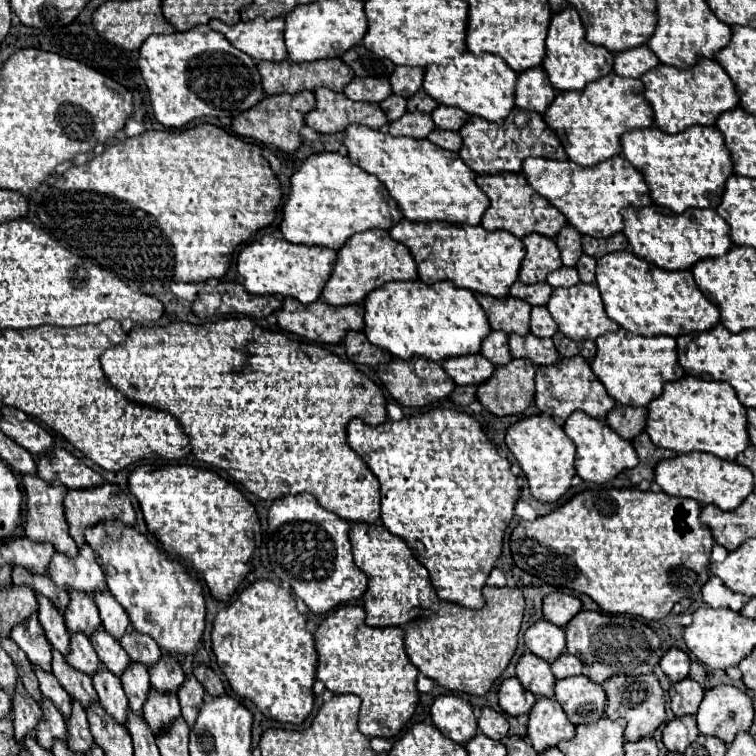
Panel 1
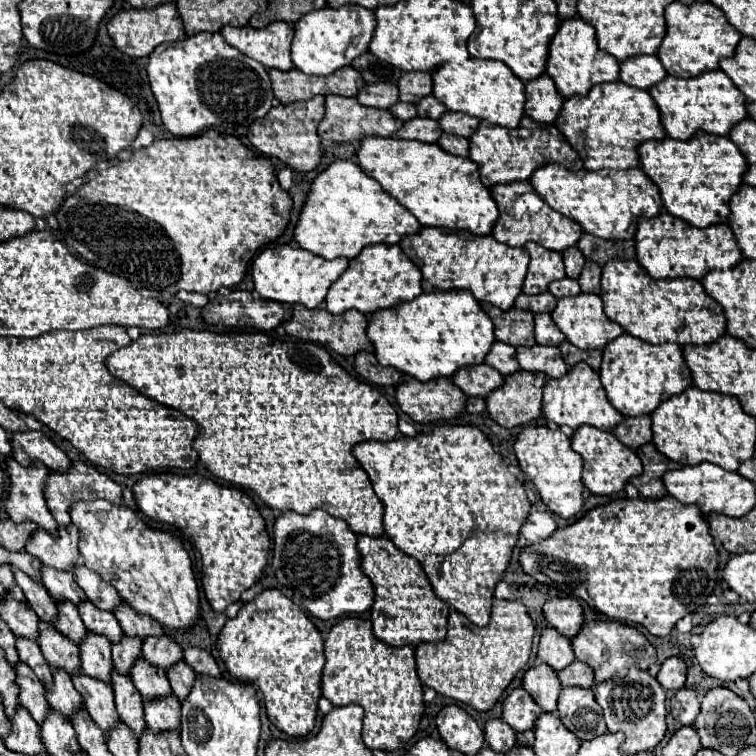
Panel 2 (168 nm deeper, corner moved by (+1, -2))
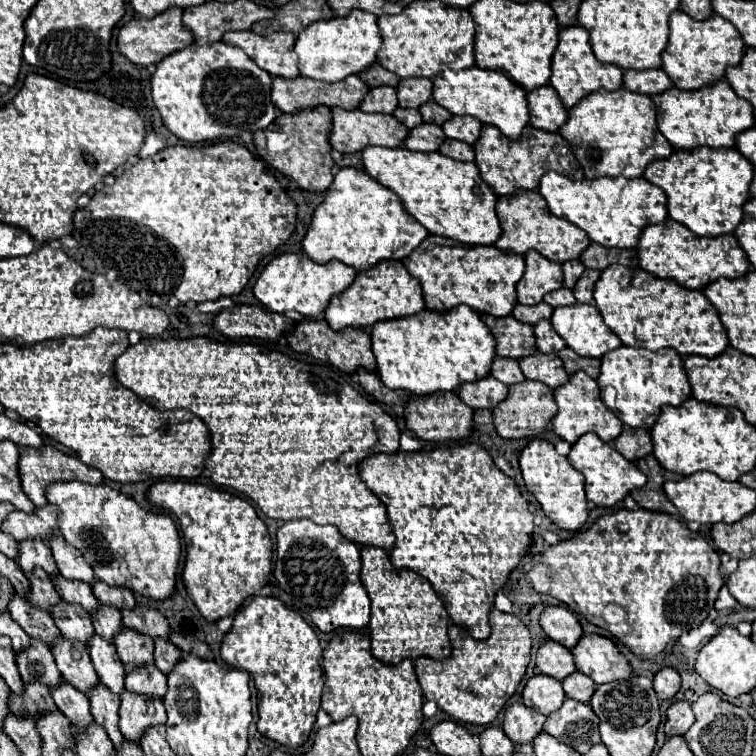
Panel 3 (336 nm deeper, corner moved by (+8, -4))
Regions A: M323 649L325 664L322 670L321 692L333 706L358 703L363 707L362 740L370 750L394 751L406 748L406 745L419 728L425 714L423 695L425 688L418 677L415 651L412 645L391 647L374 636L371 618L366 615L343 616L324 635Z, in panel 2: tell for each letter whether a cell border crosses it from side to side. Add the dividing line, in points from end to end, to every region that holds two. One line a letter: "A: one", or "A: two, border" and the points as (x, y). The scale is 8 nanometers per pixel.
A: one

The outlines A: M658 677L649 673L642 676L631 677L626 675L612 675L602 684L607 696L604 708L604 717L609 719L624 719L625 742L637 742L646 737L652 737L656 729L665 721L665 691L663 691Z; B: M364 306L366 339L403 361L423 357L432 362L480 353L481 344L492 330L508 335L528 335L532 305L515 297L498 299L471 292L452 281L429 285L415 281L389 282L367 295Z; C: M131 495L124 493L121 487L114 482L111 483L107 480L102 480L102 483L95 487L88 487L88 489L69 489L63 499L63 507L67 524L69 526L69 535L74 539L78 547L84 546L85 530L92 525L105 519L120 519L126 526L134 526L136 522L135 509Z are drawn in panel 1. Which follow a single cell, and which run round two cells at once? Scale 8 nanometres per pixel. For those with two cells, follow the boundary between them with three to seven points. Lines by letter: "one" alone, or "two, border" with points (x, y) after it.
A: one
B: two, border (475, 294), (474, 296), (486, 314), (492, 329)
C: one

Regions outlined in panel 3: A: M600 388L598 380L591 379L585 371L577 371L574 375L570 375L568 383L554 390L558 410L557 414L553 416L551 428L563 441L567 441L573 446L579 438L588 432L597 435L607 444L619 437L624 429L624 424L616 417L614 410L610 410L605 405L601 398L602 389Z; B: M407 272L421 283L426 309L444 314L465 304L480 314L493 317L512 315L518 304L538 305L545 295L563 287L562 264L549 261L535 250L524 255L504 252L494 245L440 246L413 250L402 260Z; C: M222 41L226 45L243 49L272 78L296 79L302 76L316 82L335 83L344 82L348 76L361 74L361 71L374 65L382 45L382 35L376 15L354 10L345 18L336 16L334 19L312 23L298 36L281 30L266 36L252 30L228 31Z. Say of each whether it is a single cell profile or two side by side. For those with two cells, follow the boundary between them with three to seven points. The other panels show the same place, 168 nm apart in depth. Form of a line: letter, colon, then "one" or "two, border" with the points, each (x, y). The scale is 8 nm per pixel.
A: one
B: two, border (524, 256), (523, 272), (515, 288), (518, 303)
C: two, border (297, 36), (293, 50), (297, 55), (297, 68), (300, 75)

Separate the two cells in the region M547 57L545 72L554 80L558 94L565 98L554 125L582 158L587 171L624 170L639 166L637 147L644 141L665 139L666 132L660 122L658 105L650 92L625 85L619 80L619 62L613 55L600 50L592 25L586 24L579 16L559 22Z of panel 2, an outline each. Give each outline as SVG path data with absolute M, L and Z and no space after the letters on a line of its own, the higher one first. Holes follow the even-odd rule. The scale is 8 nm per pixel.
M579 16L559 22L554 38L550 42L545 72L552 77L558 94L562 98L586 95L599 83L619 80L619 62L605 51L600 50L596 41L596 30Z
M622 81L599 83L592 87L586 95L575 95L565 98L562 110L554 122L556 129L562 133L565 141L582 158L587 171L624 170L639 166L637 147L648 140L665 139L666 132L660 122L658 105L650 96L650 92L638 87L625 85Z

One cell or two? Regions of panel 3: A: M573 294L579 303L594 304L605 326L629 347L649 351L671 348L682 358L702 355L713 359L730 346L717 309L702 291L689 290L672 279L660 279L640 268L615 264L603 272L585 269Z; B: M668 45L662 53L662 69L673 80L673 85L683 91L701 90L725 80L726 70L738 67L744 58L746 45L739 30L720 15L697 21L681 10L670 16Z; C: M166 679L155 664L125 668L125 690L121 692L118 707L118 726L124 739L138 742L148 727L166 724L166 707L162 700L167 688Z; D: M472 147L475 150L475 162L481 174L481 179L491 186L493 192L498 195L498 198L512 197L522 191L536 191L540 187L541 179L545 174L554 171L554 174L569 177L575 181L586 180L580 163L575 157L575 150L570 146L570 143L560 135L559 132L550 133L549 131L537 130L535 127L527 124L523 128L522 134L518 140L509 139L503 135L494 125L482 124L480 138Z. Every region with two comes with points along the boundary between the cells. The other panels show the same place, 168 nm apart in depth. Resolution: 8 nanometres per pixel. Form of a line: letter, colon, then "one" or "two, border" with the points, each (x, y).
A: two, border (602, 272), (593, 286), (594, 303)
B: one
C: two, border (125, 690), (143, 694), (161, 698)
D: one

